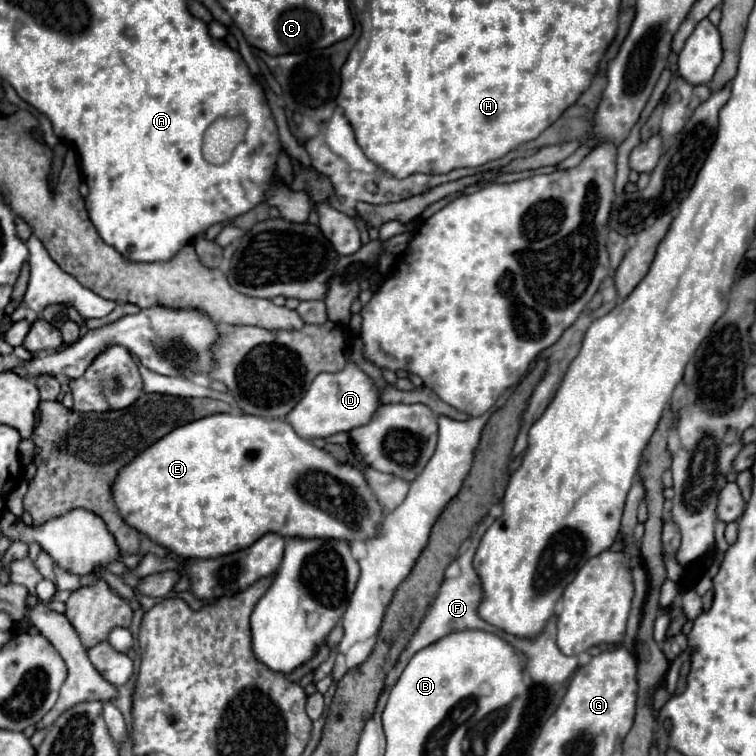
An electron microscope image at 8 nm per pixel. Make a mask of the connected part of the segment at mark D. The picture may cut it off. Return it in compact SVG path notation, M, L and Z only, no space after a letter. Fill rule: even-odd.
M348 363L346 369L338 373L320 373L312 381L308 393L298 401L292 413L288 413L286 421L296 429L300 437L308 441L326 439L330 435L366 425L372 413L378 409L378 405L380 405L380 391L376 389L374 381L354 363Z

